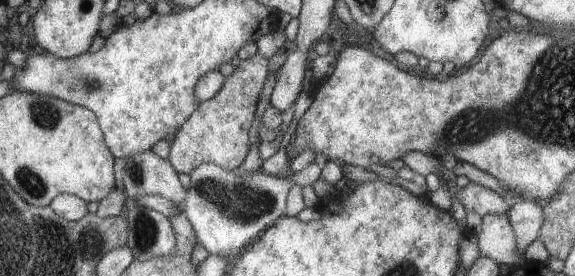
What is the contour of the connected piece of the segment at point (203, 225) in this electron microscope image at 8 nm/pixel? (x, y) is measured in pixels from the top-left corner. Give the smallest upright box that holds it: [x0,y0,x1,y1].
[181,160,320,256]

